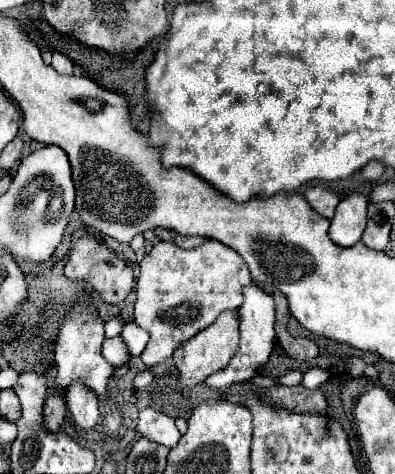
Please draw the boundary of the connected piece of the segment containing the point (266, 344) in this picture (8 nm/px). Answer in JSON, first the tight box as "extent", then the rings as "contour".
{"extent":[205,284,275,390],"contour":[[[255,284],[245,286],[243,304],[239,306],[239,314],[241,314],[241,326],[239,326],[241,344],[239,344],[239,350],[231,358],[227,368],[223,368],[221,372],[215,372],[213,376],[209,376],[205,380],[207,386],[211,386],[211,388],[225,390],[231,384],[237,384],[237,382],[243,382],[243,380],[251,380],[255,376],[255,372],[257,372],[257,366],[265,364],[269,360],[269,354],[273,352],[273,346],[275,346],[275,330],[273,330],[273,324],[275,324],[275,302],[273,302],[273,296],[265,294]]]}

